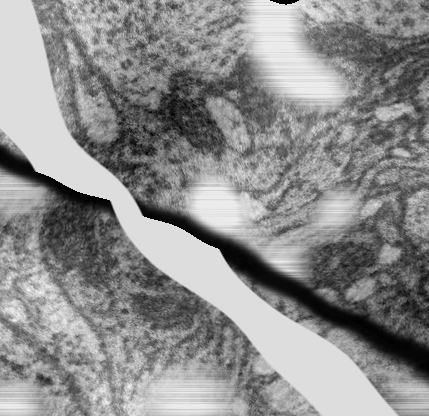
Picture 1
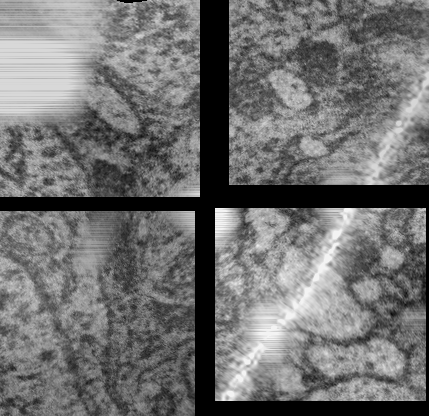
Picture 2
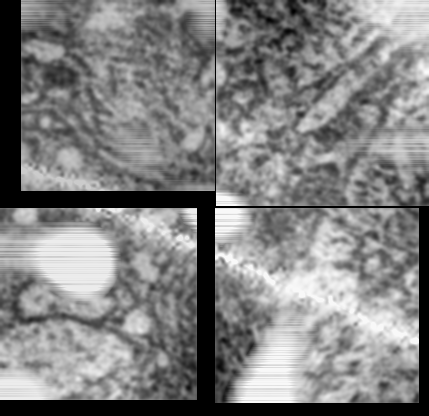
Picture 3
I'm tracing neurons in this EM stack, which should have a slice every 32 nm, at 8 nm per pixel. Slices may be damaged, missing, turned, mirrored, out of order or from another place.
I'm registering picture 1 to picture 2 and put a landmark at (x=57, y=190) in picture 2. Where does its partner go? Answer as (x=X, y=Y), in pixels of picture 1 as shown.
(x=10, y=219)

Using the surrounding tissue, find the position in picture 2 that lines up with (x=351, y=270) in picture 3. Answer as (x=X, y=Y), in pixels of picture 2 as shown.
(x=74, y=290)

